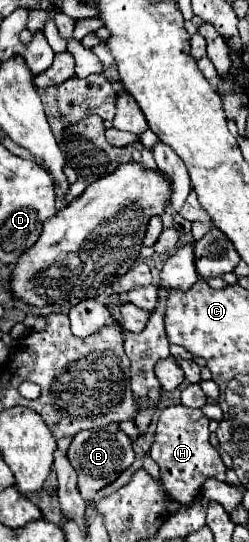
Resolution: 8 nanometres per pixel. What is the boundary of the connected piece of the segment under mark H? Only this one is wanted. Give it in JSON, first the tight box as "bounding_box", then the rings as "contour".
{"bounding_box":[150,406,226,504],"contour":[[[170,406],[164,408],[160,414],[150,456],[160,466],[160,474],[166,490],[180,504],[192,502],[194,494],[202,492],[202,486],[208,478],[226,482],[226,466],[220,454],[208,442],[210,436],[208,424],[210,420],[204,416],[202,410],[194,410],[186,406]]]}

